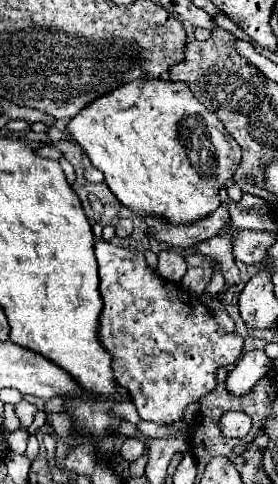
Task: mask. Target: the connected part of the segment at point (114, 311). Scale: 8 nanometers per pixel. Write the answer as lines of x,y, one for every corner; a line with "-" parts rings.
103,239
95,241
95,257
99,263
99,293
103,309
99,315
99,343
113,357
113,375
117,385
131,391
131,399
143,421
173,425
183,419
189,403
199,401
215,389
215,371
233,365
243,349
237,333
225,333
211,317
209,309
181,285
165,281
147,267
143,253
115,247

